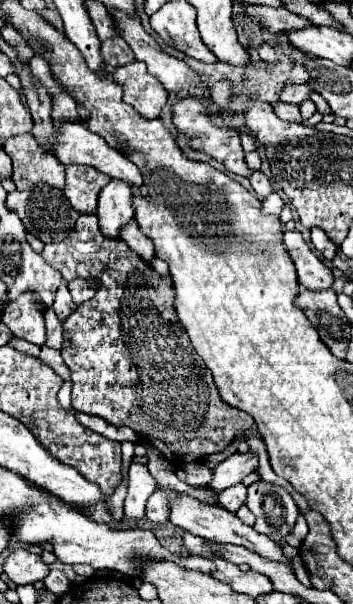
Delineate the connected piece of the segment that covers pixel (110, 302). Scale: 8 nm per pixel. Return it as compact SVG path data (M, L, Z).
M96 214L78 218L70 236L60 244L46 244L42 258L56 266L64 280L94 278L98 280L96 296L78 306L64 320L64 354L62 360L72 372L72 406L78 412L100 416L114 426L128 426L146 442L156 446L172 464L202 462L212 454L224 452L228 444L254 426L254 418L222 402L210 370L190 344L174 310L174 288L170 276L160 276L148 266L126 242L104 238L98 230Z

